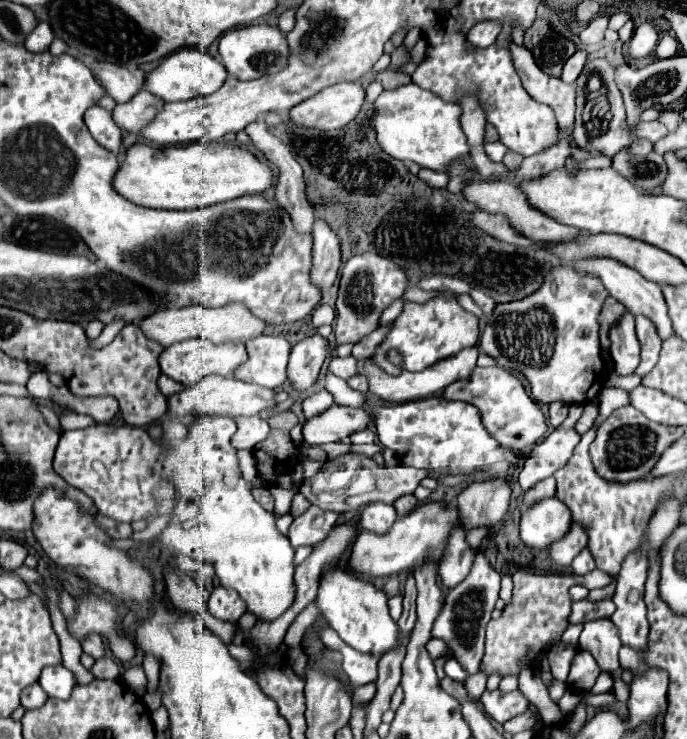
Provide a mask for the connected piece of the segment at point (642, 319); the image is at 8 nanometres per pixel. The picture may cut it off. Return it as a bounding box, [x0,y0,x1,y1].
[636,316,660,376]

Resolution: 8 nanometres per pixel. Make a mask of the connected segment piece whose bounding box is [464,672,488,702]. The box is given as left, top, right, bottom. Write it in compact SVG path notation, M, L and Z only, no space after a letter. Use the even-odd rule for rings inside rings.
M478 672L474 678L468 678L464 684L466 684L466 688L468 688L468 692L470 692L470 698L476 702L476 698L480 698L480 694L486 690L486 680L488 680L488 676L486 672Z

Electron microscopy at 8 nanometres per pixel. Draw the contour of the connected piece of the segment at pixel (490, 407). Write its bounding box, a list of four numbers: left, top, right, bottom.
[442,368,548,450]

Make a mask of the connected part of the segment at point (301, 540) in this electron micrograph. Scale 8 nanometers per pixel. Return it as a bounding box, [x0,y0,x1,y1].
[288,506,338,550]

